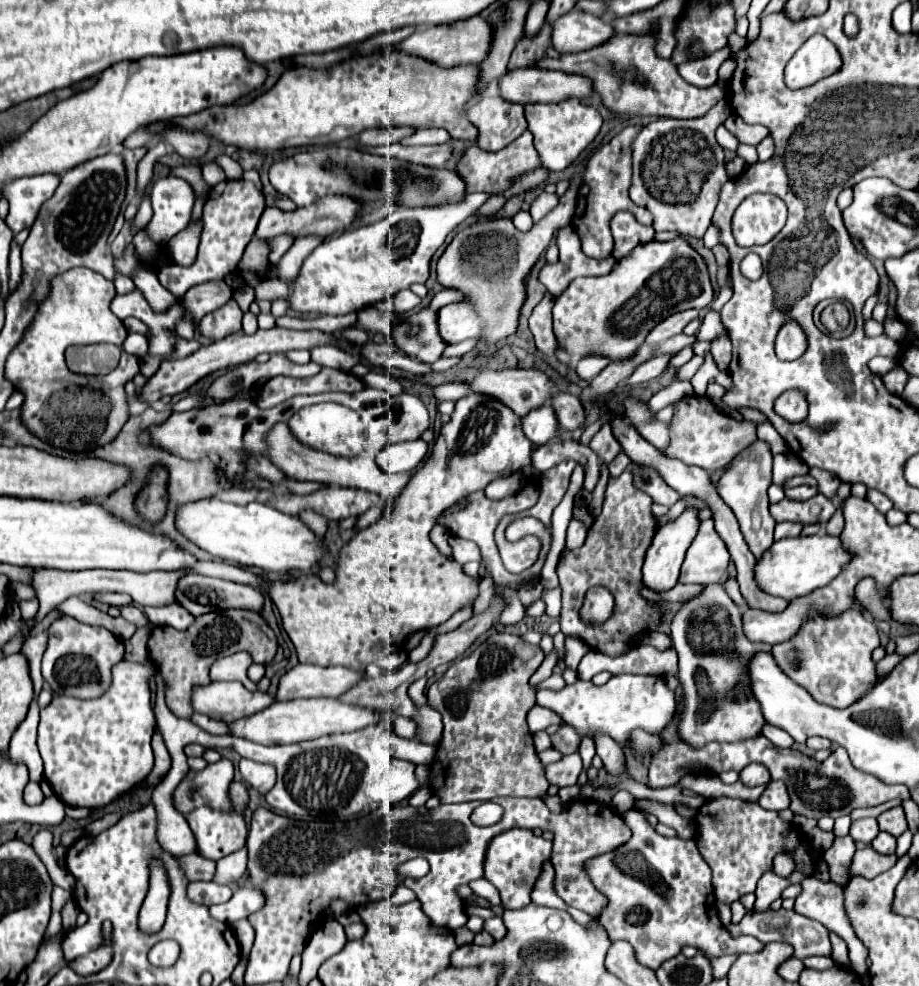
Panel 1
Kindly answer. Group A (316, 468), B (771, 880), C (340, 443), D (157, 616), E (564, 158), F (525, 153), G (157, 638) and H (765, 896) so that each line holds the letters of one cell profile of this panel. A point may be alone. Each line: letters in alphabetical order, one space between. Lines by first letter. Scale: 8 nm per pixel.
A
B H
C
D
E
F
G

